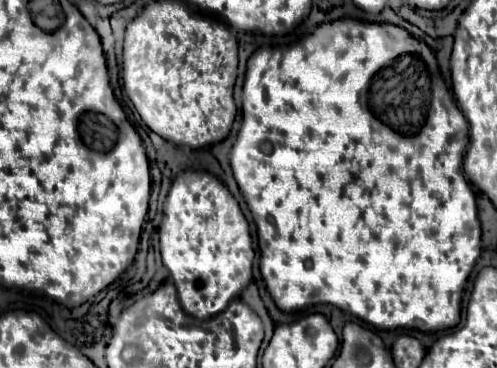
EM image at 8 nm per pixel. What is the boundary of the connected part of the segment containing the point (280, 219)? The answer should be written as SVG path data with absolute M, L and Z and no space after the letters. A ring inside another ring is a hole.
M349 17L341 21L321 23L315 27L313 33L294 45L275 47L275 49L273 47L257 49L247 61L247 75L245 75L241 97L243 97L243 121L229 155L231 169L253 213L253 219L257 225L257 237L259 237L259 251L261 251L261 263L259 263L261 275L277 307L285 313L291 313L291 311L303 309L305 305L331 303L375 325L377 329L409 327L419 331L441 331L441 329L455 327L459 323L465 281L481 253L481 225L477 217L475 195L461 169L463 153L469 143L469 127L463 113L457 109L453 95L449 93L449 89L441 79L439 65L431 47L425 41L415 39L403 27L397 27L391 23L363 23ZM361 99L367 99L369 111L379 121L361 105ZM265 143L271 145L271 153L263 151Z

